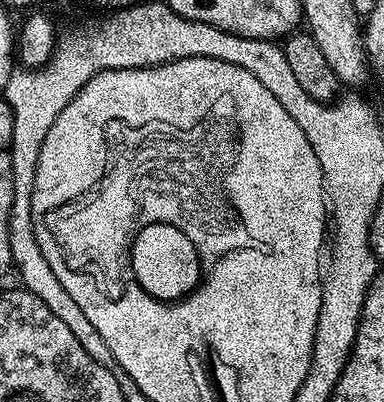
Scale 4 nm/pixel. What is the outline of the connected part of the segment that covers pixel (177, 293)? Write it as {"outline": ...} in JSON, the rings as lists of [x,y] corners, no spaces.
{"outline":[[[150,224],[135,236],[131,245],[131,270],[141,288],[150,297],[158,295],[165,301],[182,300],[199,284],[201,258],[195,245],[177,227],[172,224]]]}

